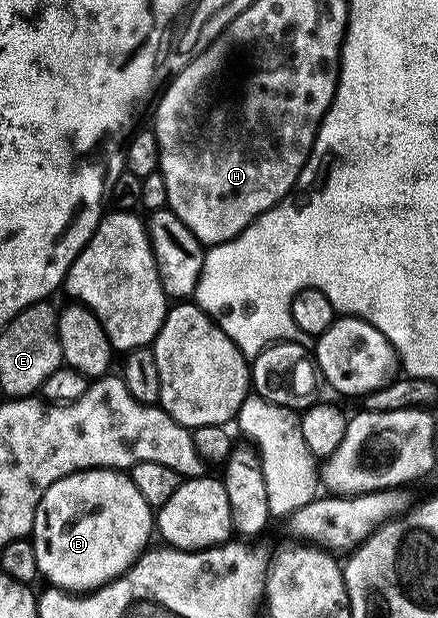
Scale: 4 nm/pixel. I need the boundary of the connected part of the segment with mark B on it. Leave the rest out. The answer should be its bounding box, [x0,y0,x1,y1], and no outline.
[32,468,155,594]

